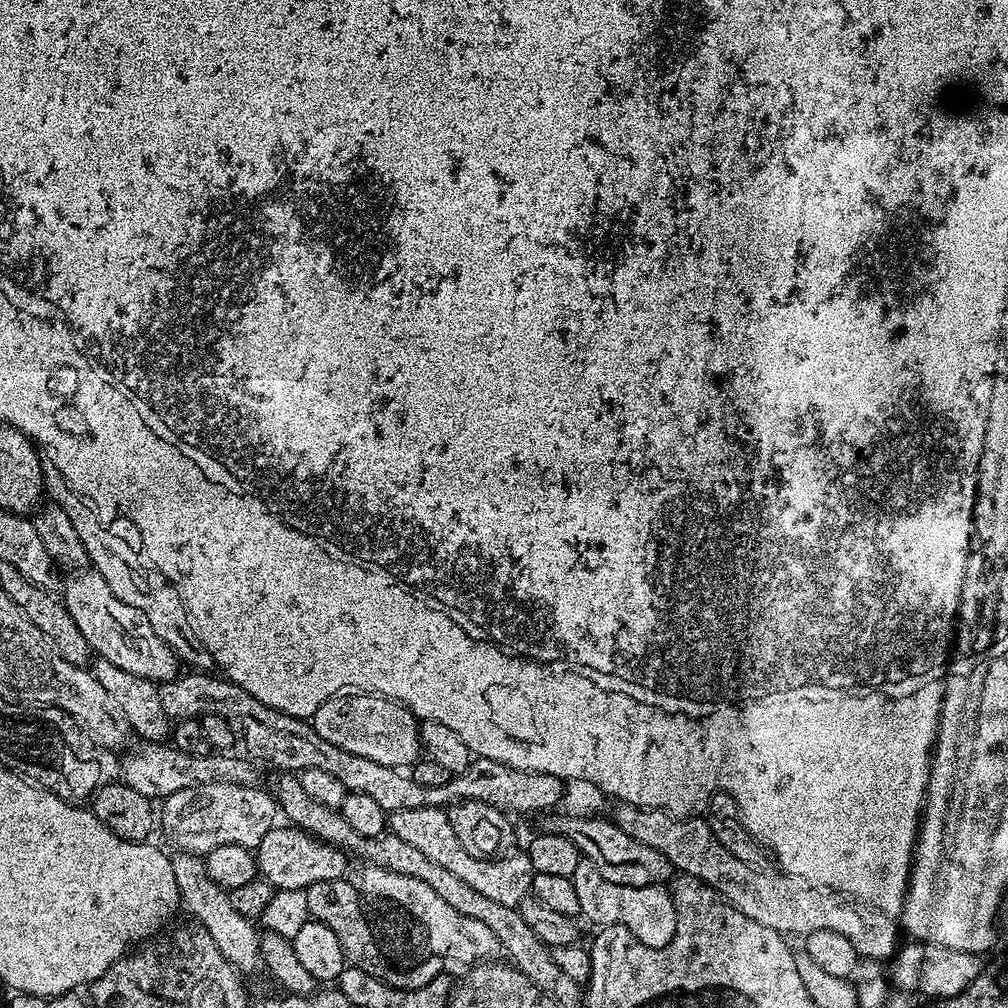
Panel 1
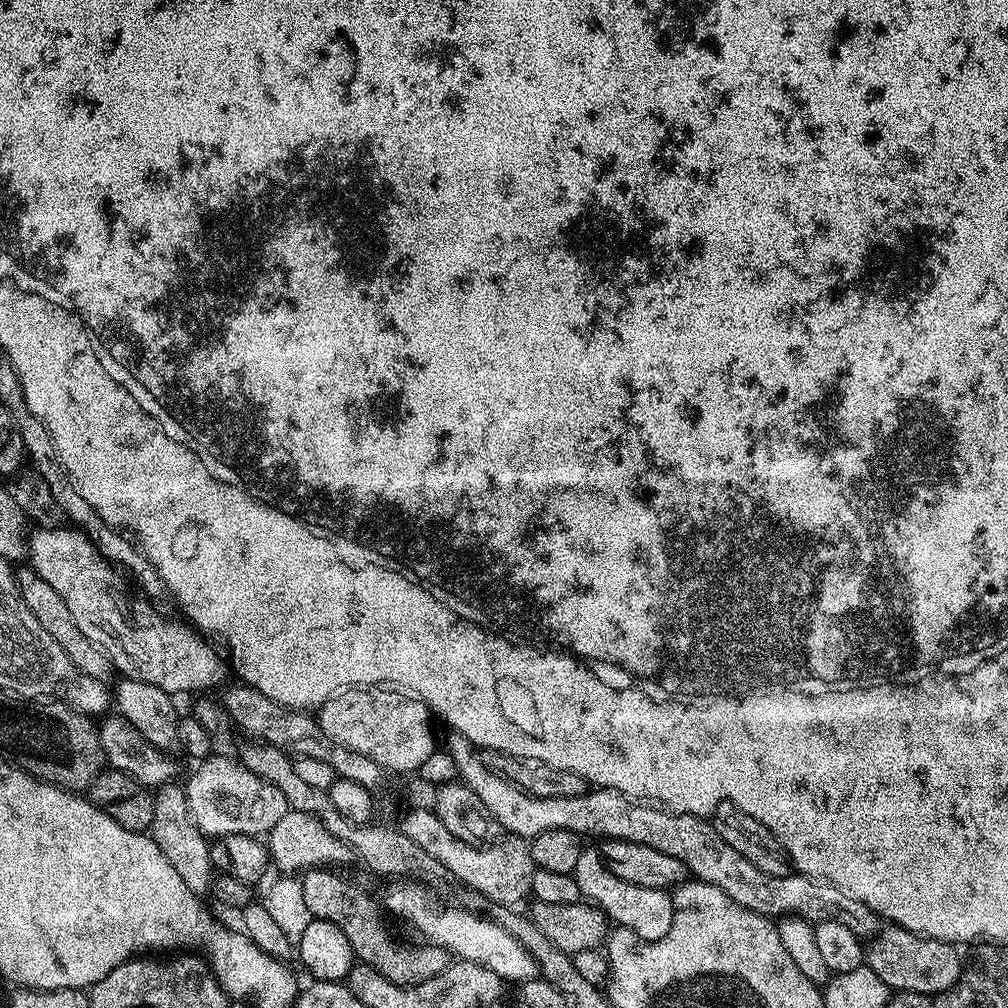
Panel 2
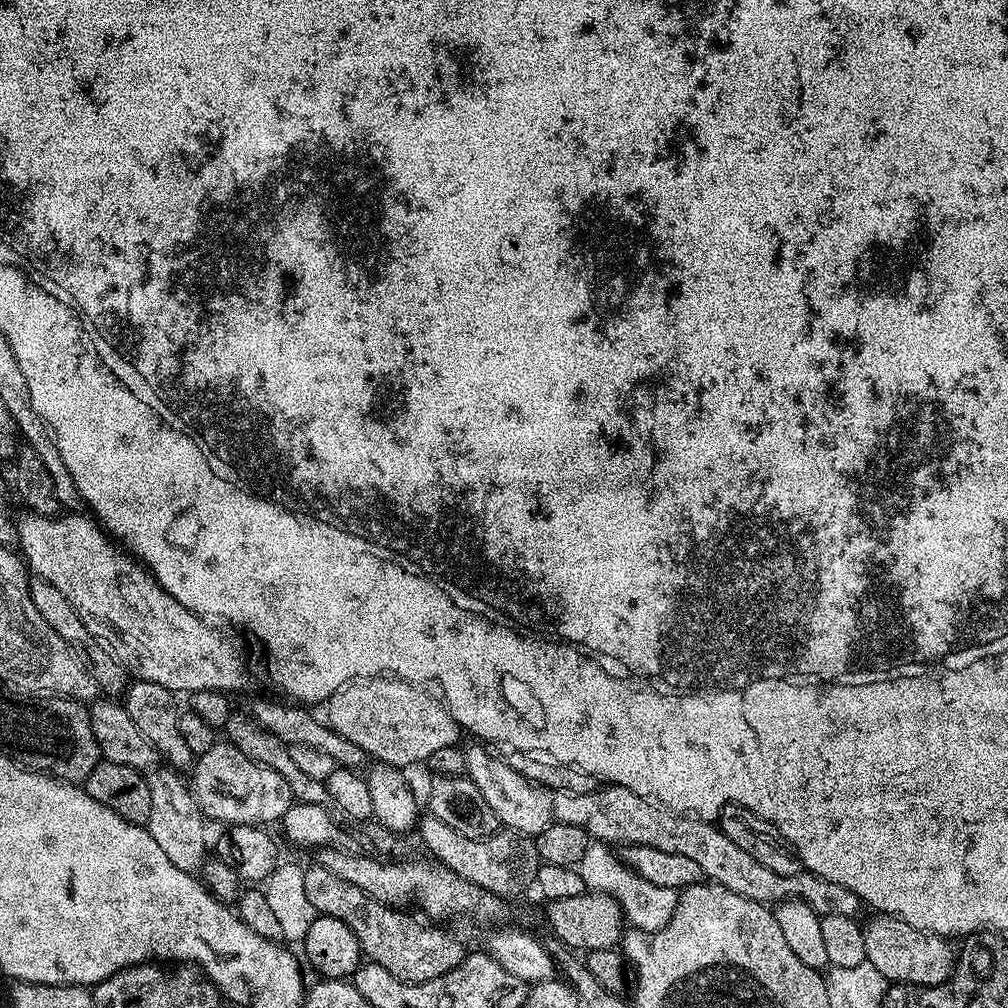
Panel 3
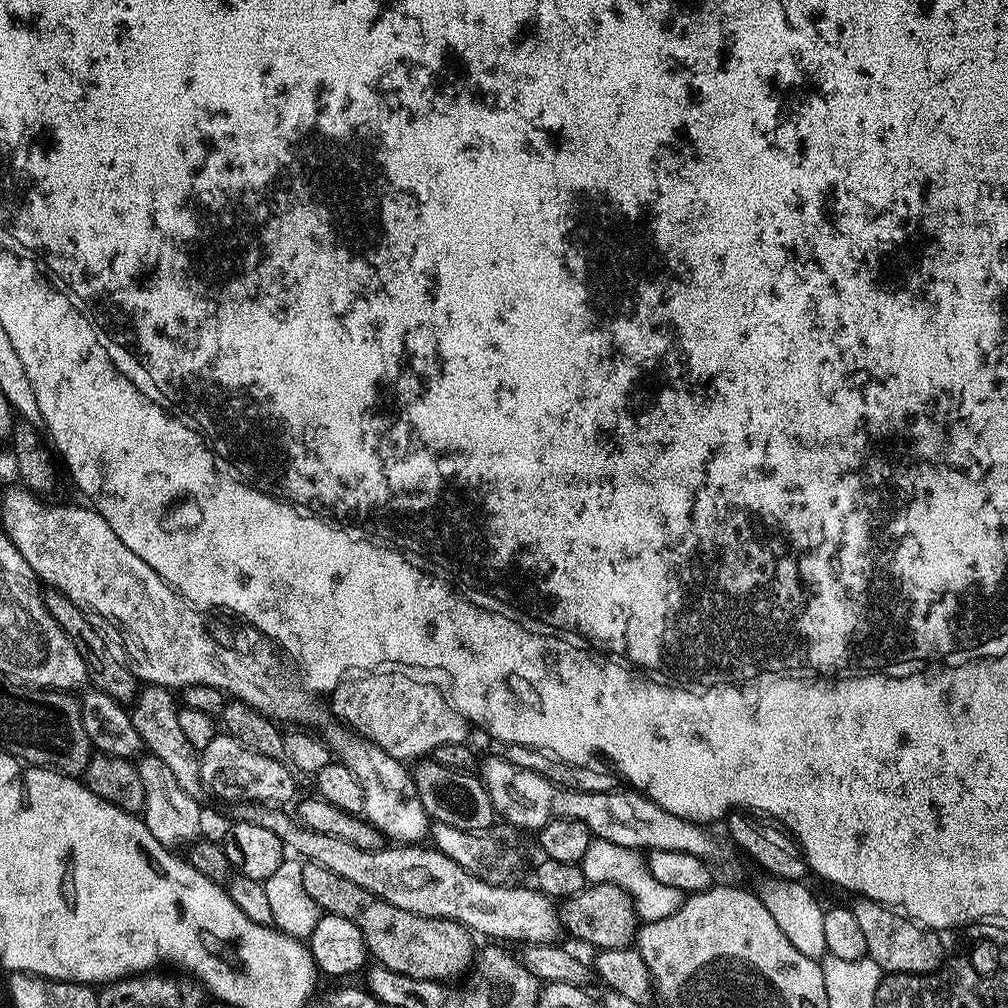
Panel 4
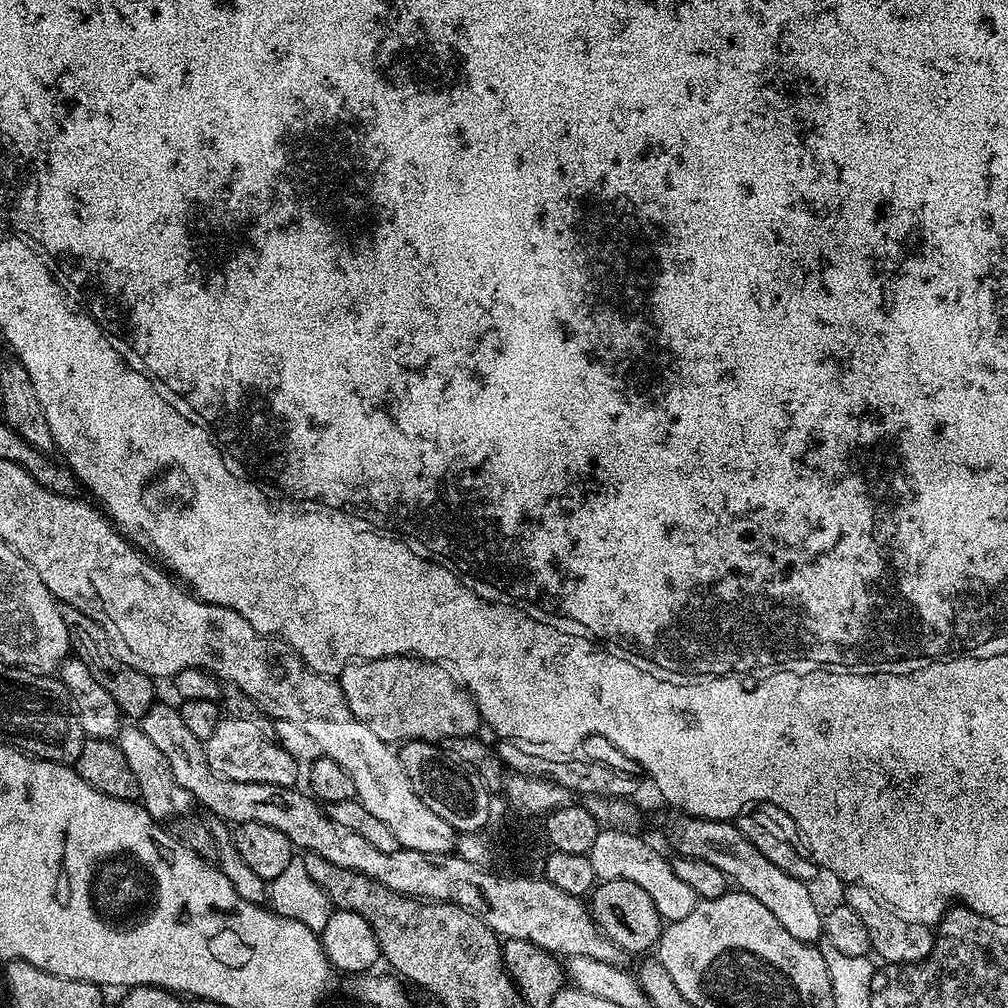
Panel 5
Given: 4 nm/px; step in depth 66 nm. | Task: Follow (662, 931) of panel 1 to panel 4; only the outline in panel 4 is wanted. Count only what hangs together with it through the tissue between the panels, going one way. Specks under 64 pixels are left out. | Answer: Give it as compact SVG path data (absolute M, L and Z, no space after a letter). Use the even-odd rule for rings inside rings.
M593 839L590 850L586 850L579 865L588 884L616 883L624 888L632 896L641 921L670 918L670 914L674 914L674 910L681 908L685 902L685 893L679 892L674 886L666 886L665 883L658 882L658 878L654 878L654 874L648 869L648 861L643 851L620 846L614 842Z

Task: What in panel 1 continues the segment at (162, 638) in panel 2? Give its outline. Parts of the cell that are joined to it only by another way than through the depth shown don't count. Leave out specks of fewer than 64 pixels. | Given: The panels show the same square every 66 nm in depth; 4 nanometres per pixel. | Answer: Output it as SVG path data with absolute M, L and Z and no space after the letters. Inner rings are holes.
M85 570L69 580L72 581L69 584L67 581L62 588L64 605L78 630L82 630L89 649L99 659L109 660L114 666L126 670L126 674L138 674L138 678L157 682L176 679L178 657L158 634L154 634L142 610L134 610L134 606L126 606L126 602L114 598L110 586L106 586L106 578L94 570Z

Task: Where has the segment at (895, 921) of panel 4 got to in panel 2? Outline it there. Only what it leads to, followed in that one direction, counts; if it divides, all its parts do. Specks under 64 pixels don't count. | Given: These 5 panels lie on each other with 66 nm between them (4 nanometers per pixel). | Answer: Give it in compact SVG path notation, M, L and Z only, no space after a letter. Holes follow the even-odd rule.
M884 926L867 945L866 964L893 993L917 992L931 996L934 992L951 992L960 981L966 967L960 952L957 945L947 944L945 940L931 940L905 928Z

